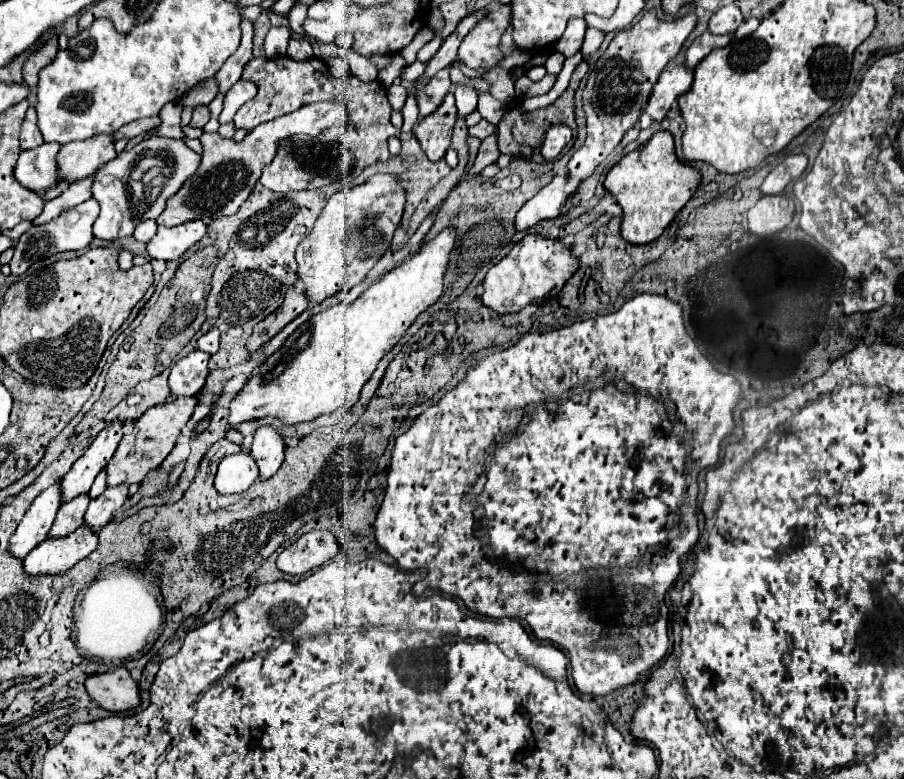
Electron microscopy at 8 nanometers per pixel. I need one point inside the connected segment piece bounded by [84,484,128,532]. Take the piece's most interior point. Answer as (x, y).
(99, 512)

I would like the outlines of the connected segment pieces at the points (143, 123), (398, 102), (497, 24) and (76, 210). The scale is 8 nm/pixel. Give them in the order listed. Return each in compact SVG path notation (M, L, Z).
M158 116L142 118L142 120L134 120L134 122L126 124L126 126L122 126L122 128L114 134L114 138L116 138L116 140L120 140L120 138L134 138L134 136L146 134L146 132L158 128L158 126L160 126L160 118L158 118Z
M390 86L390 88L388 88L388 100L390 100L390 106L392 106L394 110L400 110L400 108L404 106L406 96L408 96L408 92L406 92L406 88L402 88L402 86Z
M496 4L462 40L458 58L472 70L494 68L502 58L500 38L510 24L510 6Z
M92 198L62 212L58 218L46 222L46 224L40 224L40 226L32 226L28 232L24 232L18 240L18 246L14 250L14 256L10 260L10 270L14 276L20 276L24 274L34 262L42 260L42 258L48 258L52 254L58 254L58 252L66 252L66 250L84 250L90 242L92 242L92 224L94 220L98 218L98 202L94 202Z

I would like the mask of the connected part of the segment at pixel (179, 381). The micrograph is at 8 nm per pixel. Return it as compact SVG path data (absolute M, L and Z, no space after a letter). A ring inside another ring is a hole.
M192 350L188 356L180 358L172 366L170 376L168 376L170 392L174 396L196 396L206 382L208 360L210 356L198 350Z

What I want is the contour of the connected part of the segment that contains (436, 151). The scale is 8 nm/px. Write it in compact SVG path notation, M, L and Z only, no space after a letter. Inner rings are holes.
M450 92L436 112L432 112L420 124L416 124L414 136L418 138L428 160L436 162L444 158L450 146L456 116L458 114L456 114L456 104L454 104L454 94Z

